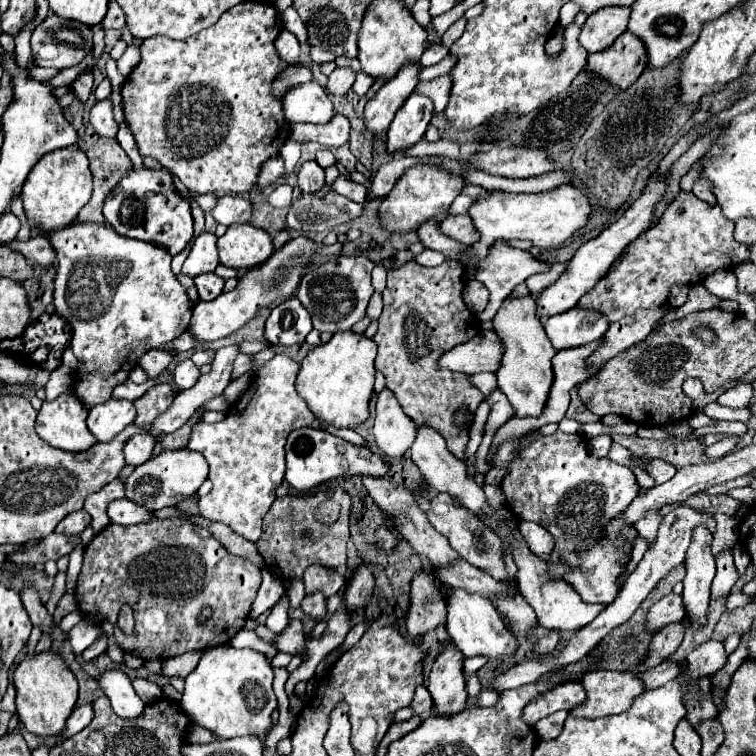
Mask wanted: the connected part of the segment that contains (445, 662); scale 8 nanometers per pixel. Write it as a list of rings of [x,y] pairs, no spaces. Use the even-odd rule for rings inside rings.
[[[447,645],[435,659],[427,689],[433,697],[433,715],[455,715],[467,707],[463,655],[455,645]]]

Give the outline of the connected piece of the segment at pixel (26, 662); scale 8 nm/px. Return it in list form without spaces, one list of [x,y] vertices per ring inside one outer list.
[[[51,651],[25,657],[15,669],[13,683],[17,689],[17,701],[15,701],[17,715],[23,727],[29,733],[43,739],[49,739],[49,737],[61,739],[67,719],[73,713],[77,703],[77,679],[69,671],[69,667],[63,663],[63,659]]]

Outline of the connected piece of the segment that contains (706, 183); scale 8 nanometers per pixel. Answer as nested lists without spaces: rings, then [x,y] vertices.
[[[699,179],[697,183],[695,183],[695,187],[693,187],[693,193],[699,197],[699,199],[703,199],[703,201],[707,201],[709,205],[716,205],[717,201],[714,194],[711,192],[712,183],[709,179]]]

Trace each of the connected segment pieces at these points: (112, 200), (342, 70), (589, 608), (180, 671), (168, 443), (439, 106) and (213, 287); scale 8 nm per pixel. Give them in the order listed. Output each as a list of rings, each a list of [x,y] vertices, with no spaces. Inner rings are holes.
[[[125,123],[119,125],[117,141],[125,149],[125,153],[131,157],[133,173],[127,175],[113,189],[113,193],[105,199],[103,215],[105,215],[107,223],[123,237],[131,237],[131,239],[161,245],[171,255],[181,253],[189,245],[193,235],[195,235],[195,231],[193,231],[193,215],[191,215],[189,203],[185,199],[181,199],[179,195],[175,195],[171,175],[167,171],[149,171],[149,169],[143,167],[141,155],[139,155],[137,147],[135,147],[135,139],[133,139],[133,135],[131,135],[131,131],[127,129]]]
[[[335,67],[327,81],[327,91],[333,95],[345,95],[355,81],[355,73],[349,67]]]
[[[501,509],[501,511],[493,513],[493,517],[489,517],[489,521],[495,523],[499,527],[497,531],[503,533],[503,535],[507,535],[507,539],[513,545],[513,555],[515,555],[515,561],[517,561],[517,567],[519,567],[519,573],[517,573],[519,591],[529,601],[529,605],[533,607],[533,611],[535,611],[537,621],[539,621],[541,627],[547,627],[547,629],[563,629],[563,631],[579,629],[579,627],[589,625],[605,609],[605,605],[589,605],[589,603],[581,601],[581,597],[571,589],[569,583],[565,583],[565,581],[551,581],[547,577],[547,563],[541,561],[539,557],[535,557],[529,551],[527,543],[519,535],[517,523],[511,521],[509,509]]]
[[[193,651],[193,653],[185,653],[185,655],[179,655],[179,657],[173,657],[169,661],[163,661],[163,675],[165,677],[173,677],[173,675],[181,675],[181,677],[187,677],[197,661],[199,661],[201,653]]]
[[[197,409],[197,413],[193,417],[189,417],[189,421],[177,429],[175,433],[165,433],[165,437],[155,437],[155,443],[161,443],[163,449],[181,449],[181,447],[187,447],[189,443],[189,433],[193,429],[195,423],[199,423],[203,417],[203,409]]]
[[[445,75],[445,77],[437,77],[433,81],[417,85],[415,91],[421,93],[421,95],[427,95],[433,101],[433,105],[435,105],[435,111],[439,113],[439,111],[443,111],[447,107],[449,87],[451,87],[451,79],[449,79],[449,75]]]
[[[203,273],[195,277],[195,287],[199,291],[201,301],[211,301],[223,291],[223,279],[215,273]]]

